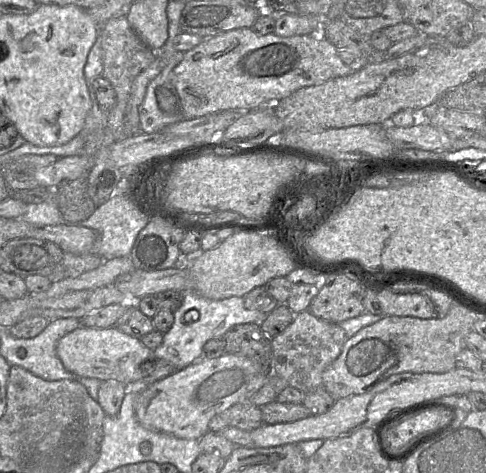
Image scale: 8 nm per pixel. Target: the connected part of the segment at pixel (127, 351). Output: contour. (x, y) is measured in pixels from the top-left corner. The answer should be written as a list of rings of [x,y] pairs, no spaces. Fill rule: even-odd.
[[[80,326],[63,336],[56,345],[56,353],[63,366],[70,372],[100,381],[114,380],[130,384],[142,378],[141,364],[155,360],[154,351],[145,347],[139,339],[114,327],[92,328]]]

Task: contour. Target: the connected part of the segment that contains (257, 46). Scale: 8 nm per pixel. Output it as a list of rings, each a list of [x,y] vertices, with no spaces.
[[[239,28],[209,37],[185,52],[173,70],[173,83],[182,102],[183,120],[190,120],[221,111],[249,111],[272,105],[301,88],[353,74],[369,63],[361,52],[357,61],[345,64],[336,47],[319,33],[280,37],[274,33],[260,35],[252,28]]]

